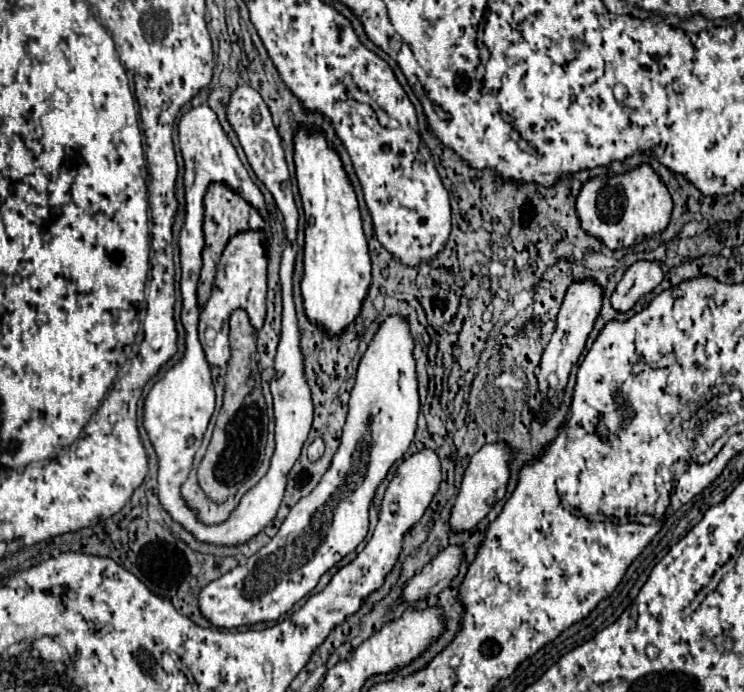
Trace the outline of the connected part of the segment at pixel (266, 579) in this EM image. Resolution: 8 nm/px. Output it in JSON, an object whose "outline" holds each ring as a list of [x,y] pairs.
{"outline":[[[388,317],[380,325],[358,365],[342,443],[328,473],[324,473],[308,497],[290,509],[290,515],[268,545],[244,565],[238,565],[200,591],[200,611],[212,625],[238,629],[276,621],[306,597],[332,565],[364,541],[368,509],[376,489],[386,479],[390,467],[408,451],[416,431],[420,401],[412,347],[406,321]]]}

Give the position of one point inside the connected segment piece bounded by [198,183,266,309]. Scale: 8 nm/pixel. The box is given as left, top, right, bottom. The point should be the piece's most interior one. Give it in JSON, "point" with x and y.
{"point":[225,215]}

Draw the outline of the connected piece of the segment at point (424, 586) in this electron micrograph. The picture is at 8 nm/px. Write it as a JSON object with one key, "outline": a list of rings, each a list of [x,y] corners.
{"outline":[[[448,545],[418,575],[414,575],[404,585],[402,601],[414,603],[418,599],[426,599],[428,595],[438,595],[458,575],[462,557],[464,557],[464,553],[462,553],[460,545]]]}

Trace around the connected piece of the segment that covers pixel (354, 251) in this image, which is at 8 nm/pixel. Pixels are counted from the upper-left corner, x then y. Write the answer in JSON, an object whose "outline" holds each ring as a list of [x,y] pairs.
{"outline":[[[300,127],[294,145],[298,191],[306,215],[304,275],[300,283],[304,313],[308,321],[320,327],[328,337],[340,337],[360,315],[372,281],[358,201],[336,151],[328,147],[320,133],[308,133]]]}

